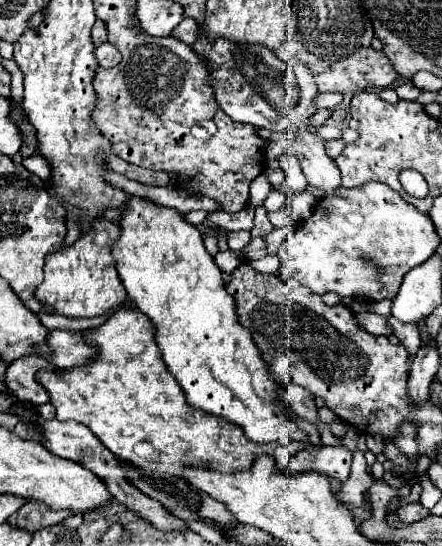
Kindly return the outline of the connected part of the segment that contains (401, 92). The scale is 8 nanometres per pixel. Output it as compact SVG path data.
M400 83L398 87L396 87L396 93L398 93L398 97L400 99L406 99L406 101L414 101L418 95L420 95L420 89L414 85L414 83Z

